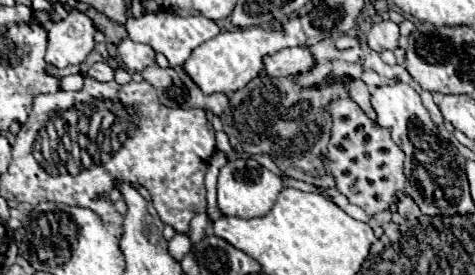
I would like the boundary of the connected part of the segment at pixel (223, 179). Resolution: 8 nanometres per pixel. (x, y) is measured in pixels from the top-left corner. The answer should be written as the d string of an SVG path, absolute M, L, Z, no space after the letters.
M234 160L234 162L228 162L224 168L220 168L220 174L218 174L218 208L226 216L238 216L238 218L266 216L272 210L282 188L284 188L282 180L276 174L272 174L270 170L266 170L264 166L260 166L258 162Z

